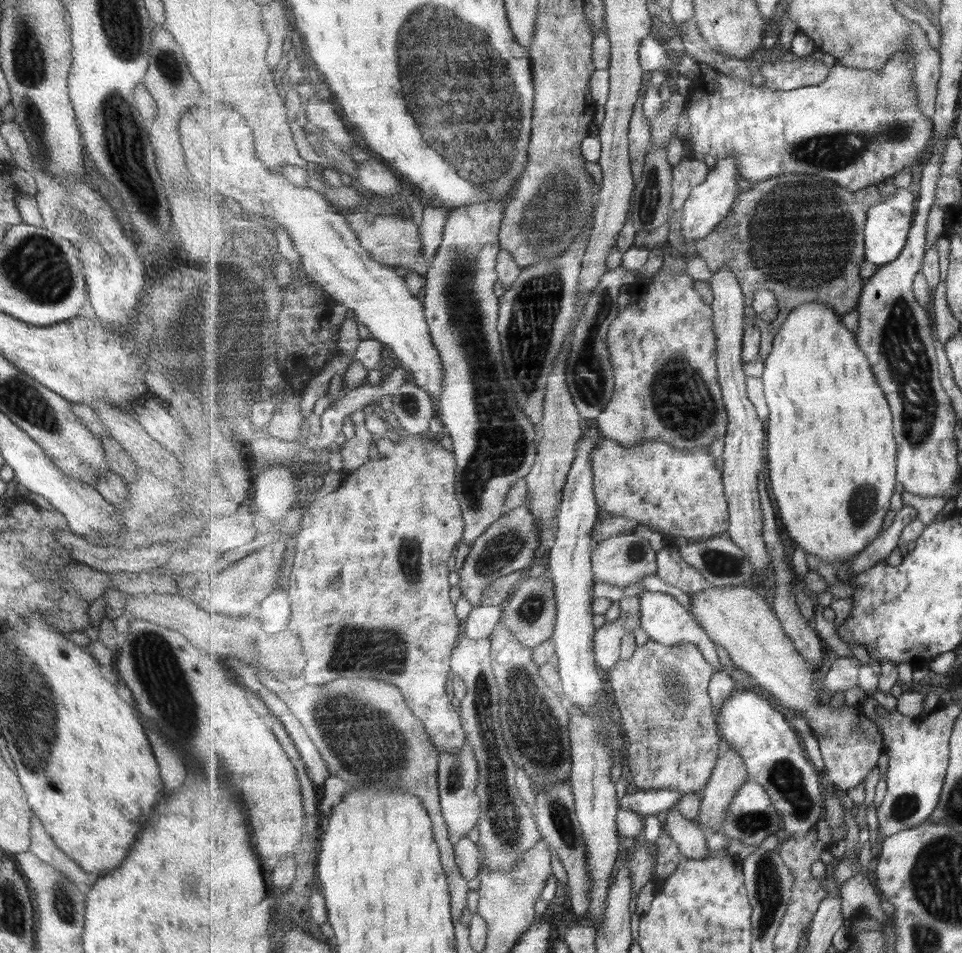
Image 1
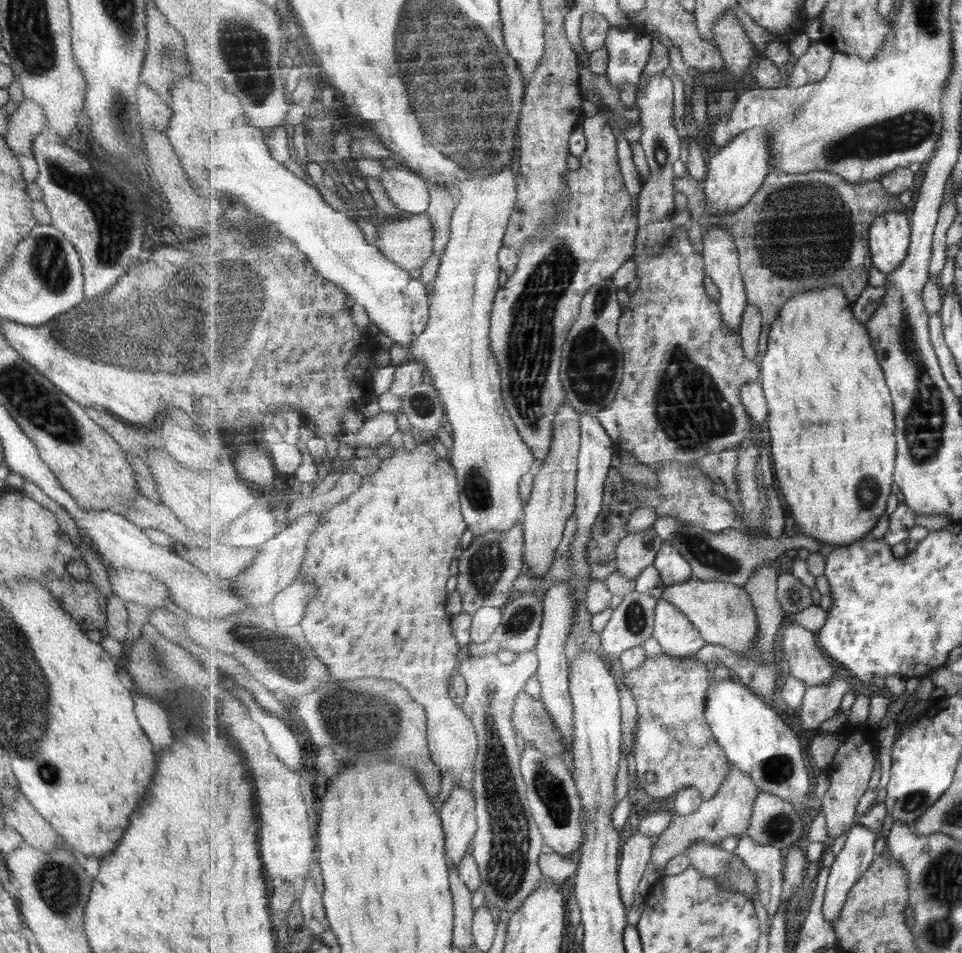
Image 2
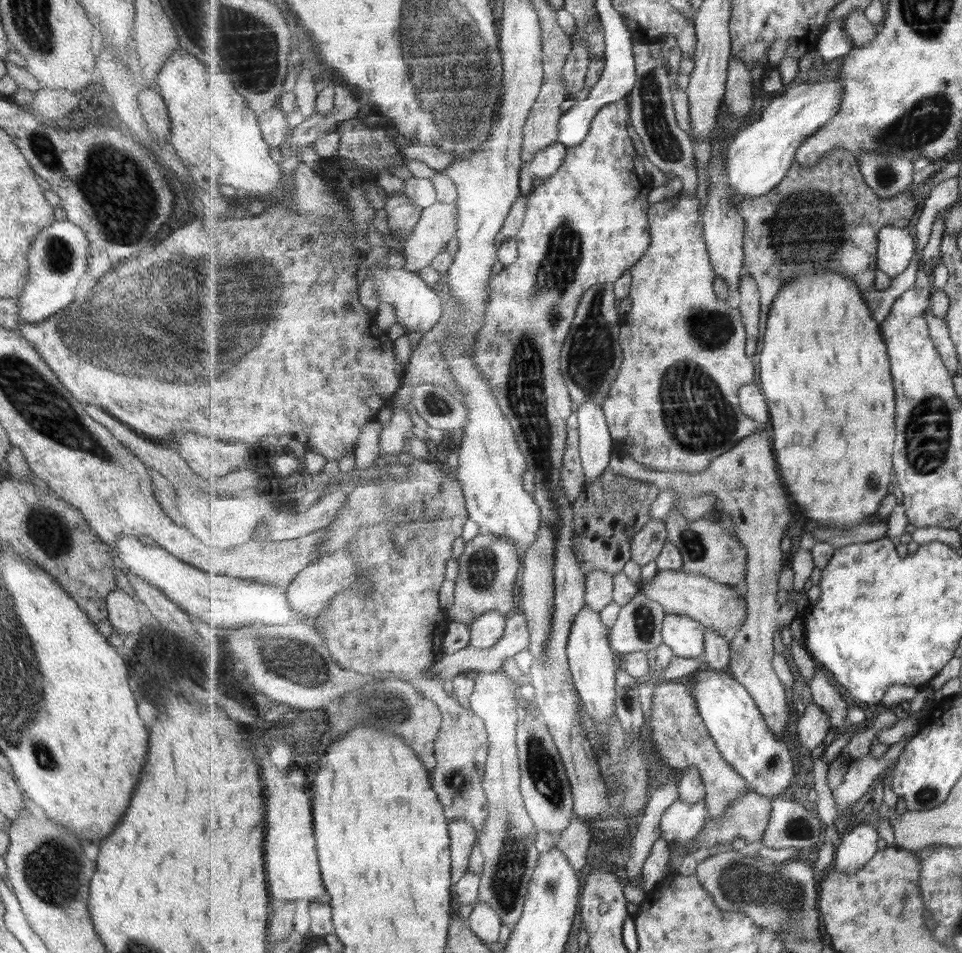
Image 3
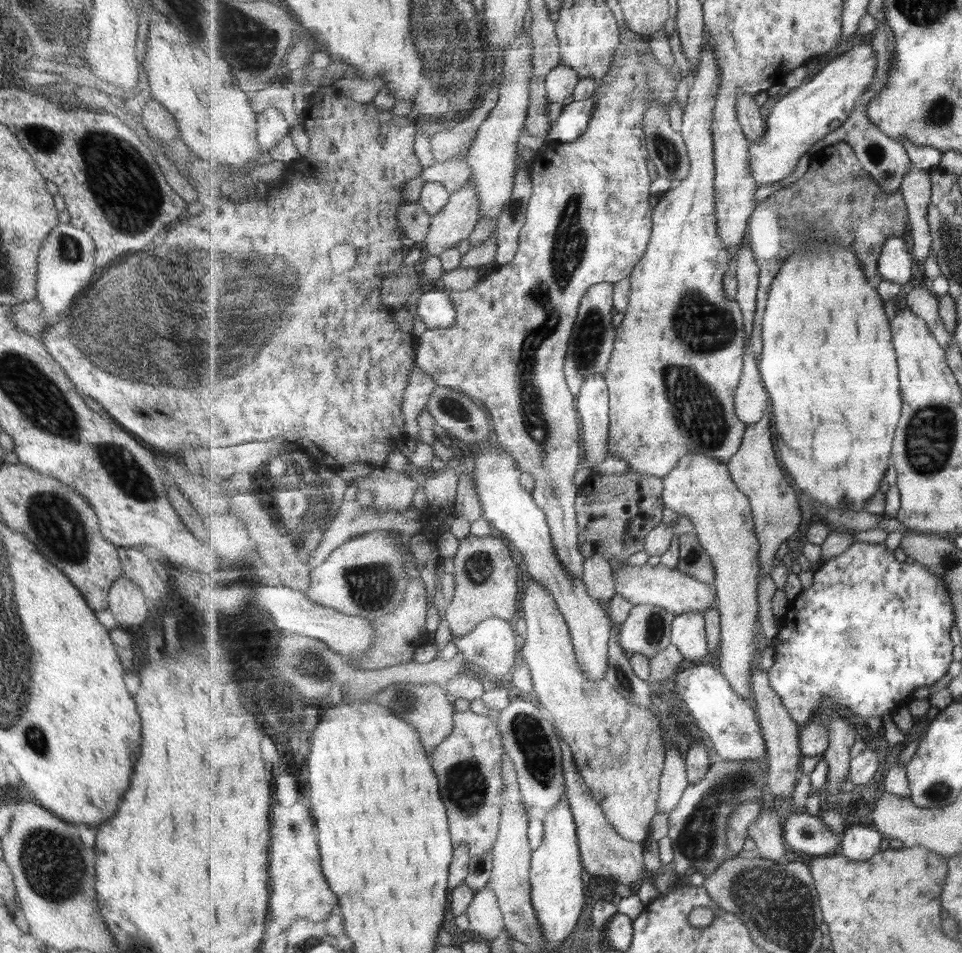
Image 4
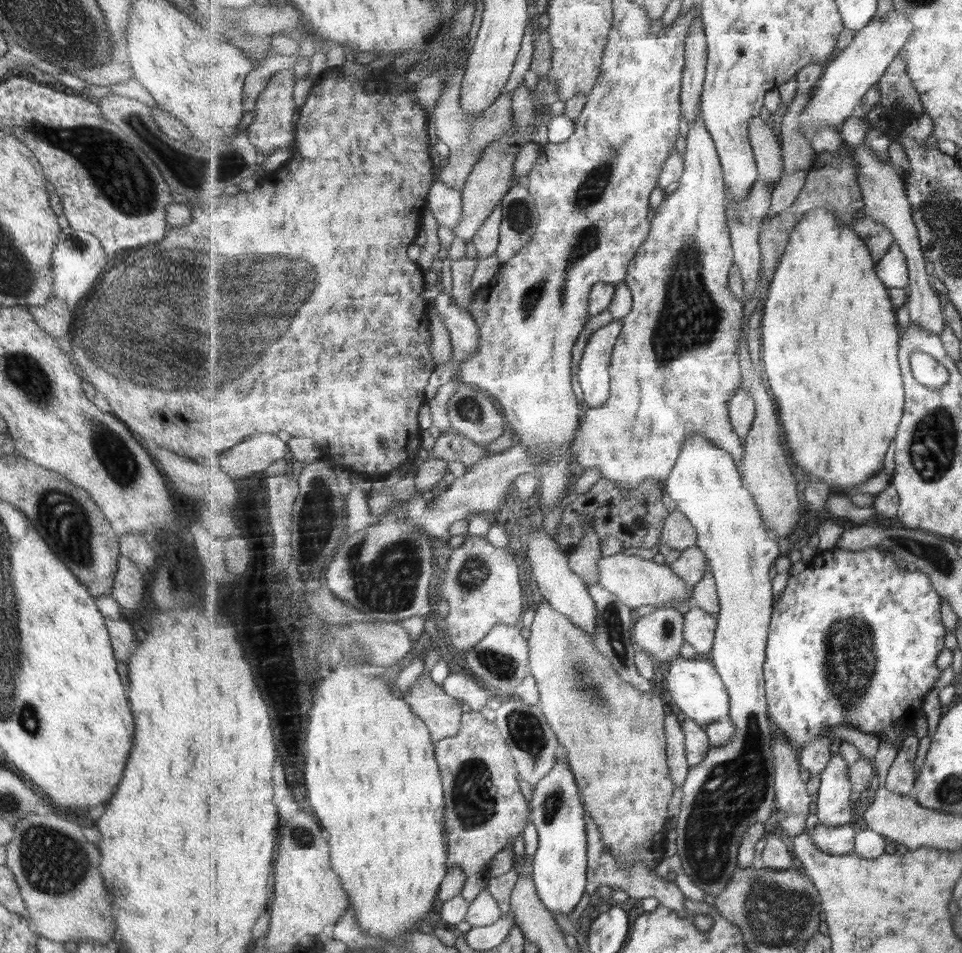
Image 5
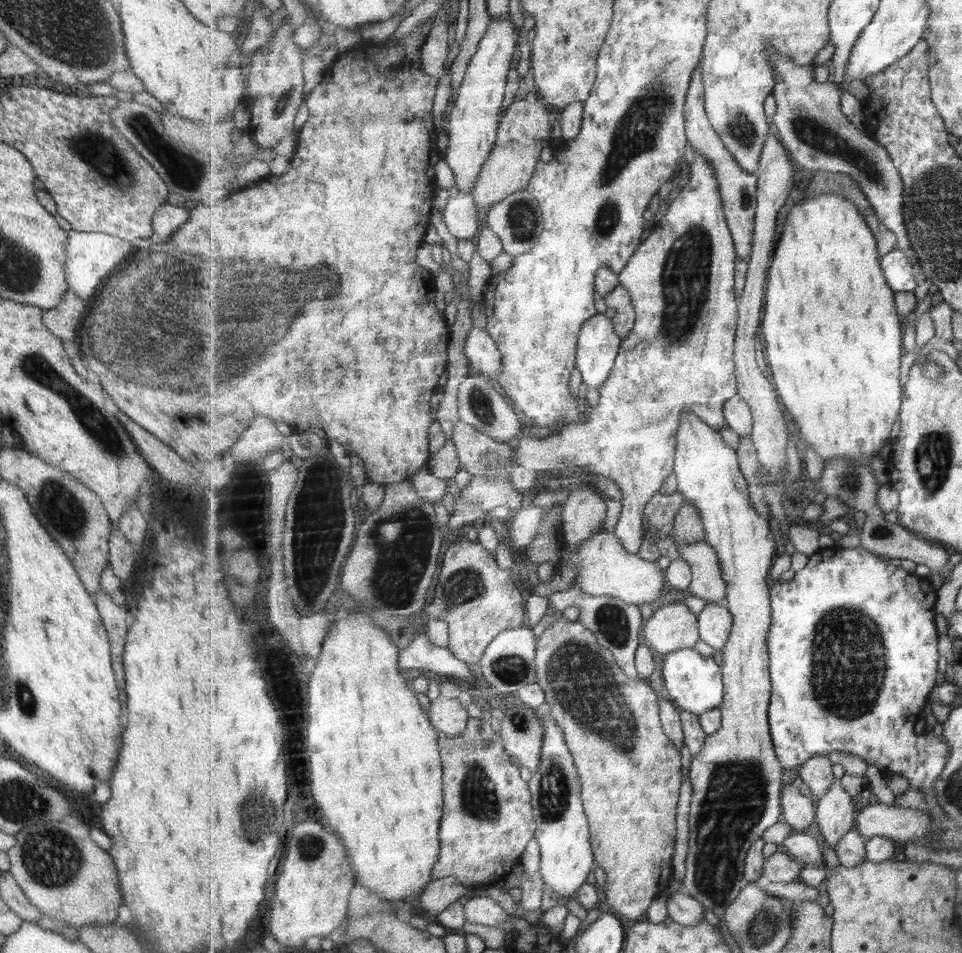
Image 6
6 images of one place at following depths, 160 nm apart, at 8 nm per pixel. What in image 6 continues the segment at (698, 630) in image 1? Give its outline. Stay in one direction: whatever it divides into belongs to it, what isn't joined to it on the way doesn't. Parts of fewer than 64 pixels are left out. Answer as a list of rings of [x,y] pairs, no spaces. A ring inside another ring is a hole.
[[[708,603],[698,615],[698,627],[703,641],[715,650],[725,649],[734,618],[726,603]]]

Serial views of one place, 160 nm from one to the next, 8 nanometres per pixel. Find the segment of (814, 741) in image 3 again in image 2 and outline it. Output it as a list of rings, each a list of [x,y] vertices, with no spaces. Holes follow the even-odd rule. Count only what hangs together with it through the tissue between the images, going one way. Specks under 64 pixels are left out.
[[[835,672],[835,679],[831,683],[821,687],[809,686],[799,709],[803,729],[815,732],[823,722],[837,714],[843,696],[847,692],[854,692],[853,686],[845,678]]]

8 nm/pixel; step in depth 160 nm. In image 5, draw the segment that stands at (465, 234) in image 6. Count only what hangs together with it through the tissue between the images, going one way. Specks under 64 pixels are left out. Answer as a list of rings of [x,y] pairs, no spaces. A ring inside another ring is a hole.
[[[434,182],[429,189],[428,210],[439,226],[455,231],[463,215],[461,191],[452,190],[443,182]]]

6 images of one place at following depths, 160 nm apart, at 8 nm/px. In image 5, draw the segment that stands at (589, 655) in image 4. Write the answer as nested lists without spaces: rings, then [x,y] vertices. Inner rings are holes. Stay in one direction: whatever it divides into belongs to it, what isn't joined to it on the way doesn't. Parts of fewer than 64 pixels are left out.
[[[544,527],[535,528],[528,535],[528,567],[532,568],[533,588],[538,590],[545,600],[553,605],[561,614],[568,616],[579,628],[586,630],[593,638],[597,628],[597,607],[591,596],[588,584],[569,566],[569,552],[564,552],[555,537]]]

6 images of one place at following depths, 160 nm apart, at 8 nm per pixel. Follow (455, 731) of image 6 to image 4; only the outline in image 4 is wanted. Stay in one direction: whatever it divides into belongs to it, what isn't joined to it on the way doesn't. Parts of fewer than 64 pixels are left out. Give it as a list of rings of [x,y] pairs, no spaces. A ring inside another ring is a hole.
[[[398,683],[384,688],[374,699],[375,702],[390,708],[395,716],[403,718],[407,724],[415,727],[421,735],[422,743],[428,753],[437,748],[453,732],[453,704],[447,698],[447,692],[437,684]]]

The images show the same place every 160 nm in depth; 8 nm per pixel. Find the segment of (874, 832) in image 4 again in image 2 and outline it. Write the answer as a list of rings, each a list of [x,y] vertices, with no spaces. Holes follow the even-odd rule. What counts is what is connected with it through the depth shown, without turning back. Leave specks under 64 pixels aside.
[[[856,823],[853,830],[849,832],[849,840],[843,848],[843,852],[837,856],[835,866],[830,869],[828,887],[824,900],[823,912],[825,918],[831,926],[835,926],[835,921],[840,917],[841,911],[847,902],[849,891],[857,884],[857,881],[869,870],[871,863],[875,860],[875,840],[878,836],[871,832],[866,826]]]

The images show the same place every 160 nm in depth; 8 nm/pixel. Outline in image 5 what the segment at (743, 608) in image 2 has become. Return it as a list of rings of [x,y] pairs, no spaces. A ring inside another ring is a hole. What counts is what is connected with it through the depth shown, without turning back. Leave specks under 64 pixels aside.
[[[619,552],[615,555],[604,556],[598,560],[600,585],[616,594],[627,606],[637,609],[642,606],[666,606],[671,600],[682,601],[690,598],[693,586],[689,586],[673,569],[670,564],[657,564],[653,559],[645,560],[636,555]]]

